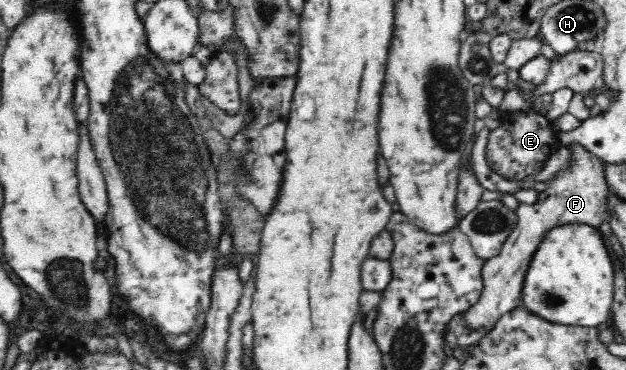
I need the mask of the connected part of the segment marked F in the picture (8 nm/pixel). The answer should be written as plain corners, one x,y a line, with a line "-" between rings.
569,145
572,161
570,167
547,181
547,189
540,193
536,204
519,202
516,209
516,228
505,239
504,246
497,256
485,260
481,276
483,288
476,303
471,304
461,314
465,328
471,331
492,331
495,323
513,308
522,303
525,290
525,277
528,267
538,247
545,241
551,230
565,226
589,225
599,228
606,219
607,195
610,188
605,182
605,164
584,147

